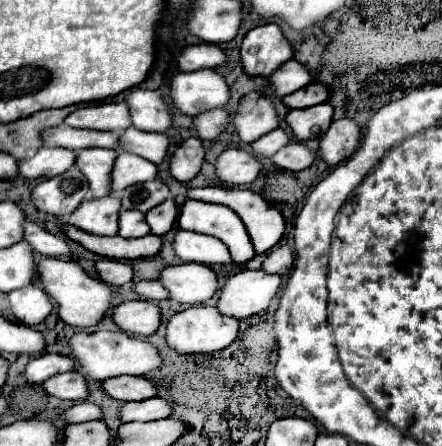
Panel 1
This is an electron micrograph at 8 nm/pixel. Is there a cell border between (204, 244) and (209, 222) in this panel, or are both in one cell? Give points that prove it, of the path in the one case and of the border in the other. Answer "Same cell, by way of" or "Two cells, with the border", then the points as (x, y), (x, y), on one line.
Two cells, with the border (181, 228), (186, 231), (203, 233), (220, 239), (230, 250), (233, 262)

